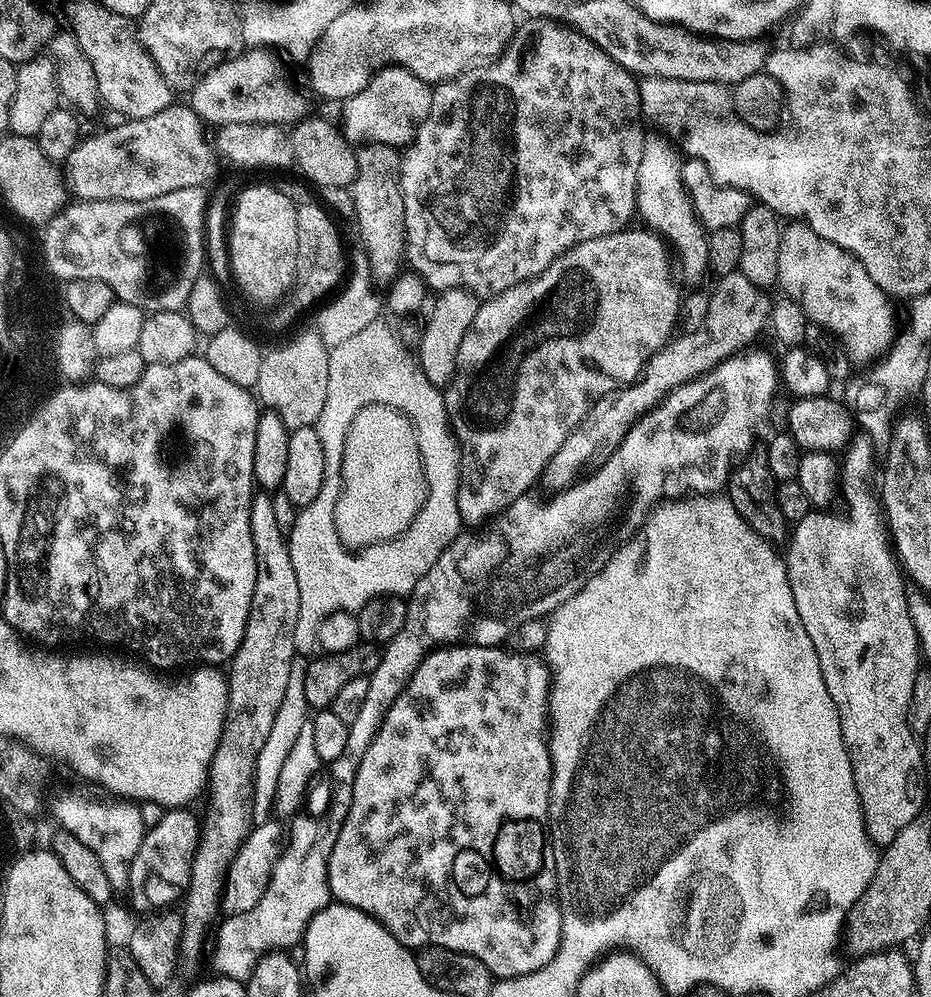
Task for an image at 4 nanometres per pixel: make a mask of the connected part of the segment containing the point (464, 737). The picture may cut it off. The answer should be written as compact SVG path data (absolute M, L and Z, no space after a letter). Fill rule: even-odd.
M457 644L446 648L438 648L431 652L429 656L414 670L410 682L398 694L394 706L386 714L378 734L374 734L374 742L366 750L362 758L362 766L358 766L358 778L354 778L354 798L350 802L350 814L346 814L346 822L342 822L342 830L338 830L338 842L334 842L334 850L330 850L330 862L328 863L328 885L332 891L332 900L354 906L366 914L370 914L374 919L379 920L380 924L398 942L402 942L406 947L419 950L428 947L429 944L446 946L446 950L458 950L462 954L474 954L486 970L492 972L493 977L501 980L512 980L515 976L525 976L550 962L560 945L560 930L562 928L562 918L560 917L560 902L556 895L556 870L554 868L554 858L552 857L552 845L548 839L548 795L550 794L550 782L552 781L552 755L548 752L546 743L546 719L548 717L548 689L550 687L550 673L545 661L539 655L527 652L507 650L500 646L487 648L477 644Z

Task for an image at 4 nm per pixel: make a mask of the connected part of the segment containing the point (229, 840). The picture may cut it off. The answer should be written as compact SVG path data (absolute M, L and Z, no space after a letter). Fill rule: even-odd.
M253 495L250 538L254 538L256 559L254 598L250 602L246 634L242 634L242 642L231 658L232 669L226 672L228 713L218 750L214 750L208 771L208 814L202 818L200 841L194 854L188 890L182 897L184 929L180 939L180 959L185 965L199 958L204 939L207 936L209 939L222 912L224 880L228 877L230 862L254 827L255 766L258 754L273 729L276 711L285 697L291 664L298 659L294 646L294 626L298 626L298 606L302 606L302 597L298 591L298 577L294 574L294 562L290 562L288 538L285 532L278 530L278 517L274 514L271 495Z

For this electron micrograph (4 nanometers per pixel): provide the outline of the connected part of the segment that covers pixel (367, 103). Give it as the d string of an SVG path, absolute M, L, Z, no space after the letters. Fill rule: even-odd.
M390 67L375 72L372 81L358 94L343 101L344 137L356 146L386 144L399 149L416 139L416 125L430 114L433 85L405 68Z

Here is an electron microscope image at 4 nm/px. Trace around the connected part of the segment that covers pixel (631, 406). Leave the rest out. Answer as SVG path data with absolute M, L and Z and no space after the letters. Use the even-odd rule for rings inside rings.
M739 270L719 277L715 282L716 289L711 289L710 310L706 313L706 322L702 322L702 330L685 332L669 340L649 358L635 382L594 401L580 425L570 433L566 442L562 442L562 446L558 446L554 458L550 458L544 467L542 477L542 484L549 488L549 493L571 488L585 475L586 470L608 460L636 421L641 420L675 388L689 384L703 372L737 355L748 346L743 344L750 343L760 331L765 331L770 307L770 296L765 289L754 286Z

